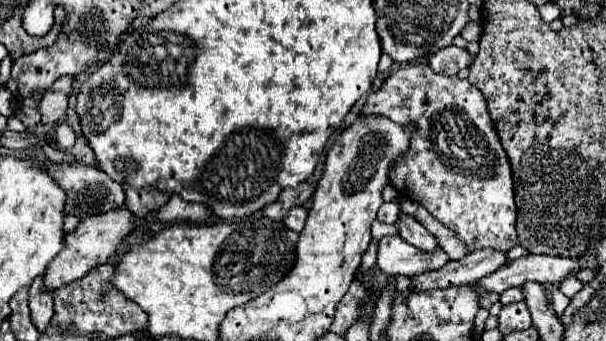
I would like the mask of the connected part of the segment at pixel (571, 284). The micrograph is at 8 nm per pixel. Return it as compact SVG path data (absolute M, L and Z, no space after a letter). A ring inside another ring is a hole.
M571 275L571 279L565 279L563 283L559 283L559 291L567 297L573 297L577 291L581 291L581 287L583 287L583 283L579 283L573 275Z

